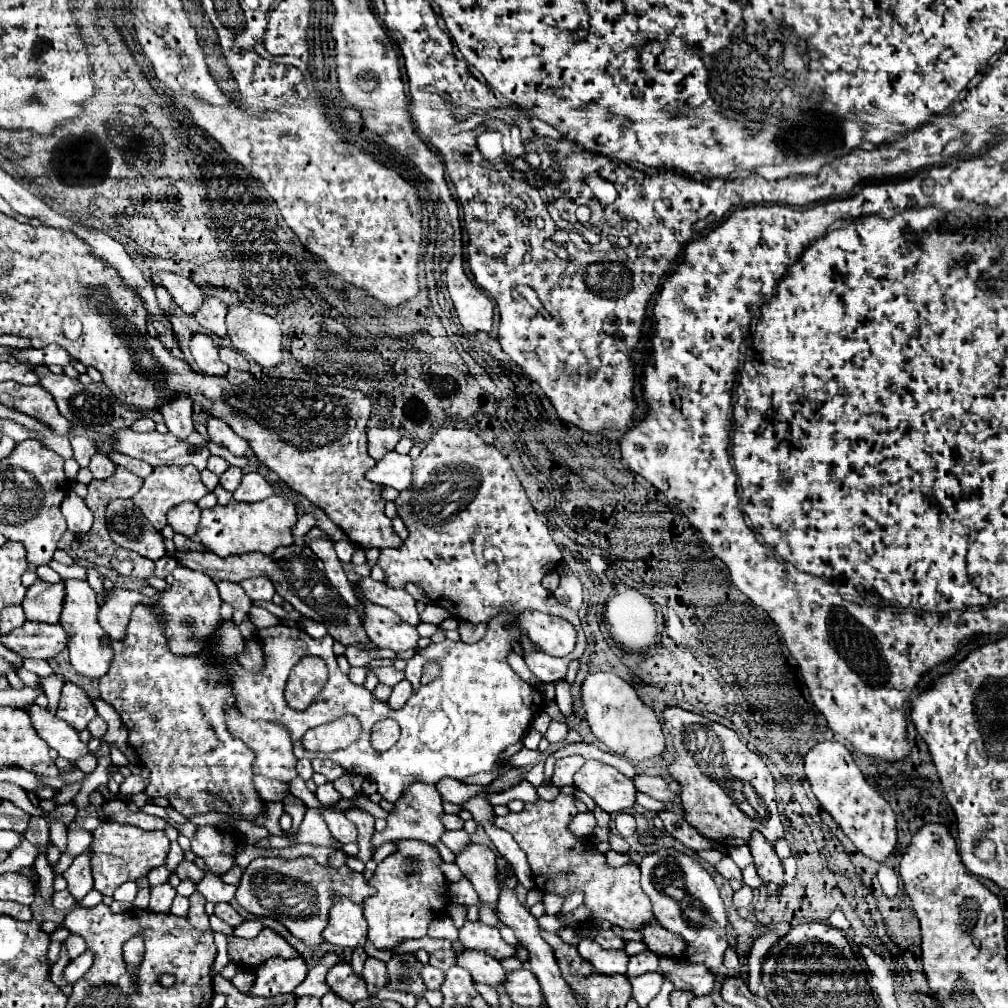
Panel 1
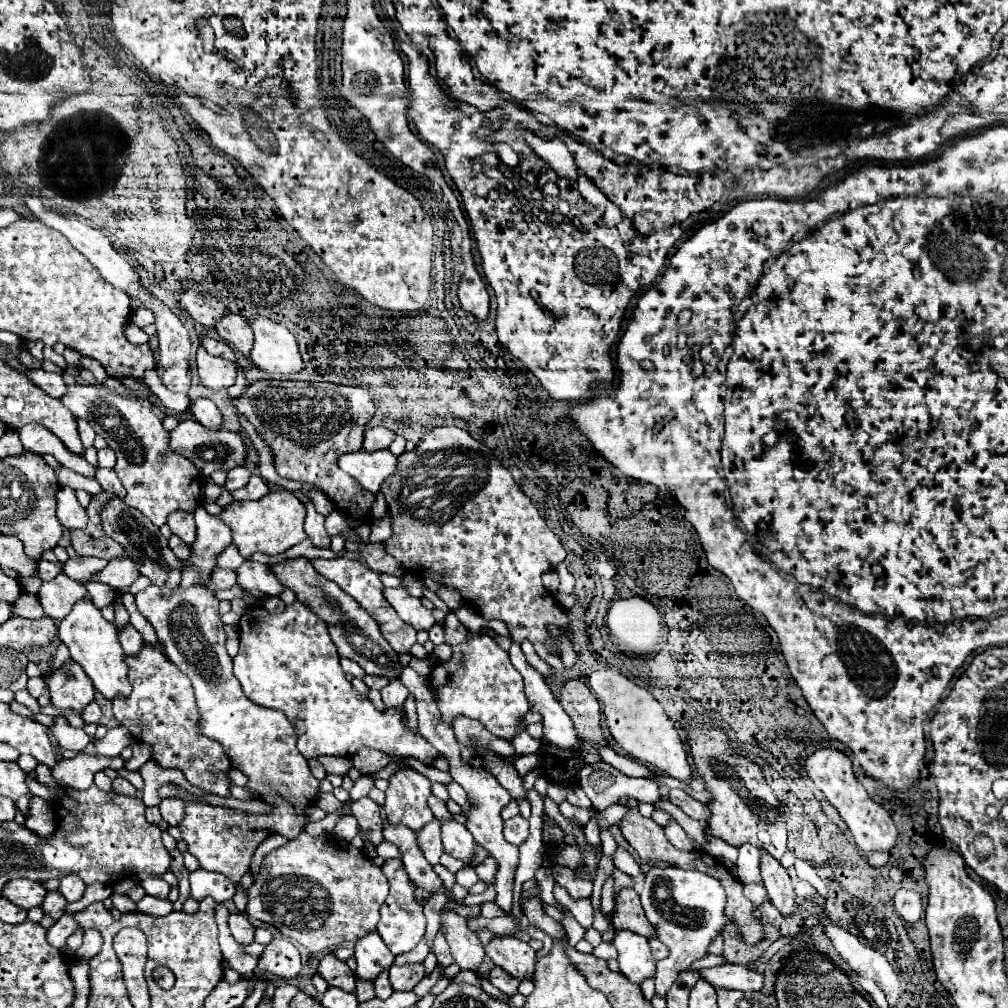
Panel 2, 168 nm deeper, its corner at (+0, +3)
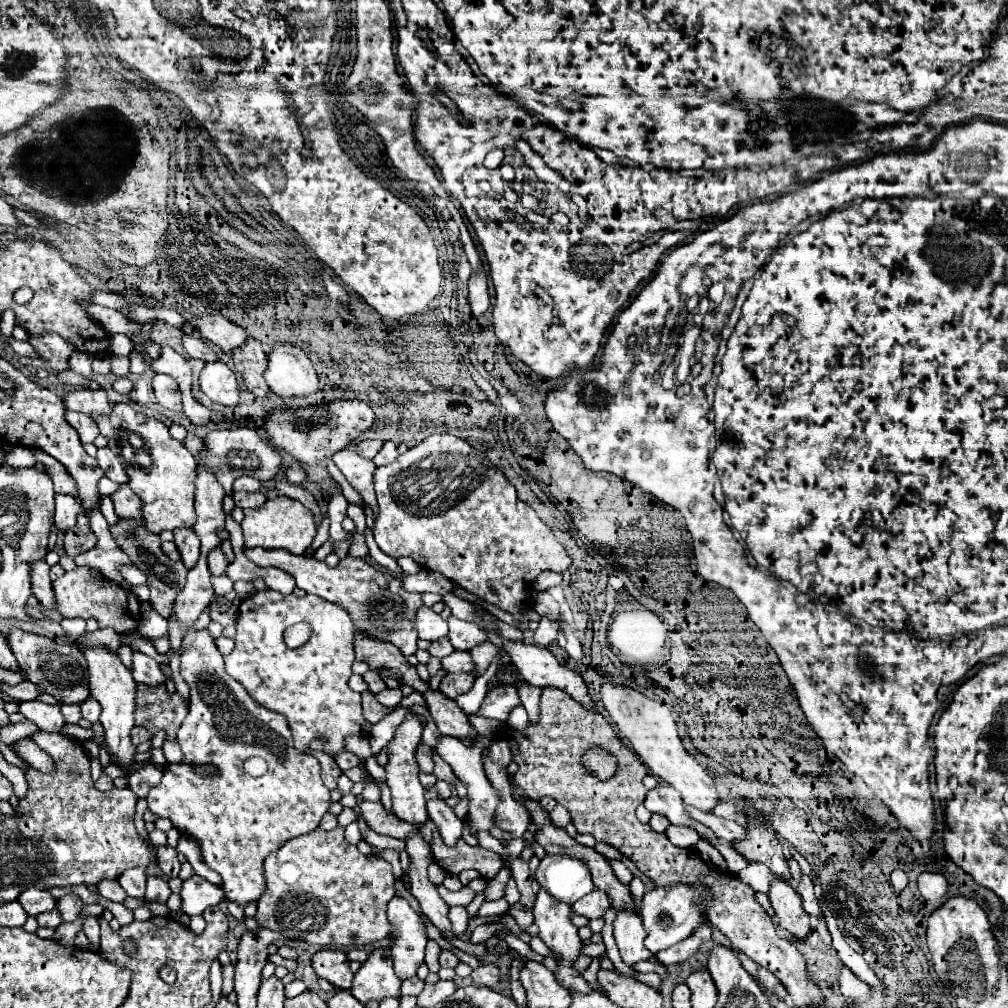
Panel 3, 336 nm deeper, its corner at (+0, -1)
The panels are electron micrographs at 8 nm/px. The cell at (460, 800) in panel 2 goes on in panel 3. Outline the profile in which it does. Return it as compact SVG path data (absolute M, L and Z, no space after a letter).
M432 748L432 756L434 756L434 776L440 778L440 780L450 782L450 784L454 786L454 784L456 784L456 778L454 778L454 774L452 774L452 768L436 754L434 748Z

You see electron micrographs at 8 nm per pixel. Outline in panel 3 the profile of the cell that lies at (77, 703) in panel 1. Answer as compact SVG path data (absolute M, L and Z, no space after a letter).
M10 630L6 640L10 650L16 654L26 678L34 682L34 676L38 676L36 680L42 692L56 696L60 704L82 704L88 698L88 666L76 644L66 644L62 640L52 640L24 630Z

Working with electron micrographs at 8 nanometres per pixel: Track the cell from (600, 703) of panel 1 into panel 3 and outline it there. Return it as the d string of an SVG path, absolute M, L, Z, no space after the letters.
M616 684L600 686L600 694L610 718L618 726L618 732L630 740L638 758L652 770L654 776L658 776L660 780L668 782L678 792L682 792L684 804L690 804L704 812L712 812L720 804L720 796L716 792L712 776L686 752L678 736L678 726L672 718L672 712L664 704L632 688L616 686Z

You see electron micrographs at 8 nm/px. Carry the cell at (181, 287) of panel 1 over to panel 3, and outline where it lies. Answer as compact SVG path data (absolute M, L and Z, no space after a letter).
M220 314L202 316L198 320L198 332L208 342L212 342L214 346L218 346L226 354L232 354L236 348L242 348L244 346L244 340L248 338L246 330L242 330L236 324L232 324L230 320L226 320Z

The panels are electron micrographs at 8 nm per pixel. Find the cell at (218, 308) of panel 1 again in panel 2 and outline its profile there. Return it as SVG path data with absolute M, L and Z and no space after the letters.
M228 312L228 314L224 314L224 318L220 318L220 322L216 322L214 330L220 340L226 340L238 352L242 352L244 356L250 358L252 330L248 326L248 320L244 320L242 316L238 316L234 312Z

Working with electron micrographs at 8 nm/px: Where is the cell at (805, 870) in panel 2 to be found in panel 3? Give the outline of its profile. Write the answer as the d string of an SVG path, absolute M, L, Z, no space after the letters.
M822 897L821 899L821 907L827 922L828 930L830 930L830 936L832 936L832 946L836 948L838 958L840 958L840 960L842 960L842 962L844 962L844 964L846 964L846 966L848 966L860 980L864 980L864 982L870 984L872 988L884 992L884 986L882 986L880 980L876 978L876 974L870 970L870 966L864 962L864 958L862 958L860 954L856 954L856 952L846 944L844 936L840 934L836 917L832 915L830 908L827 908L828 900L826 900L826 897Z

